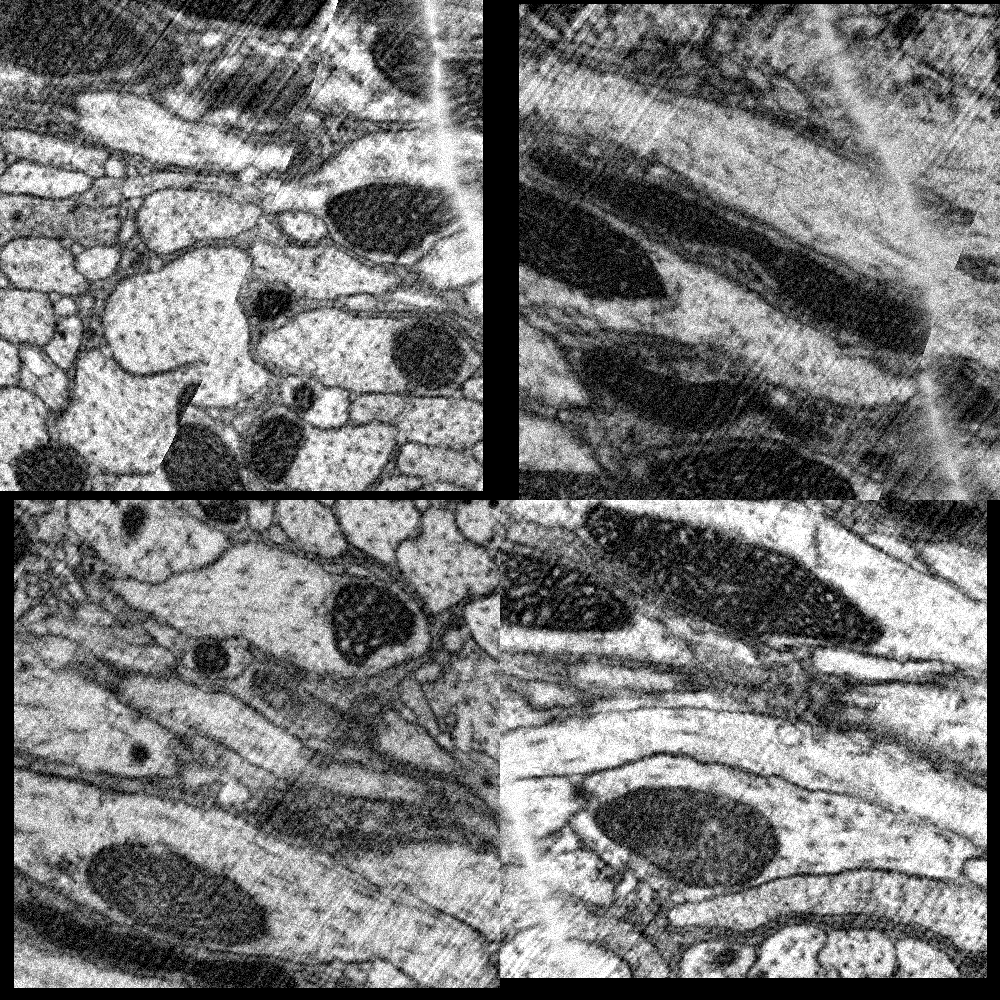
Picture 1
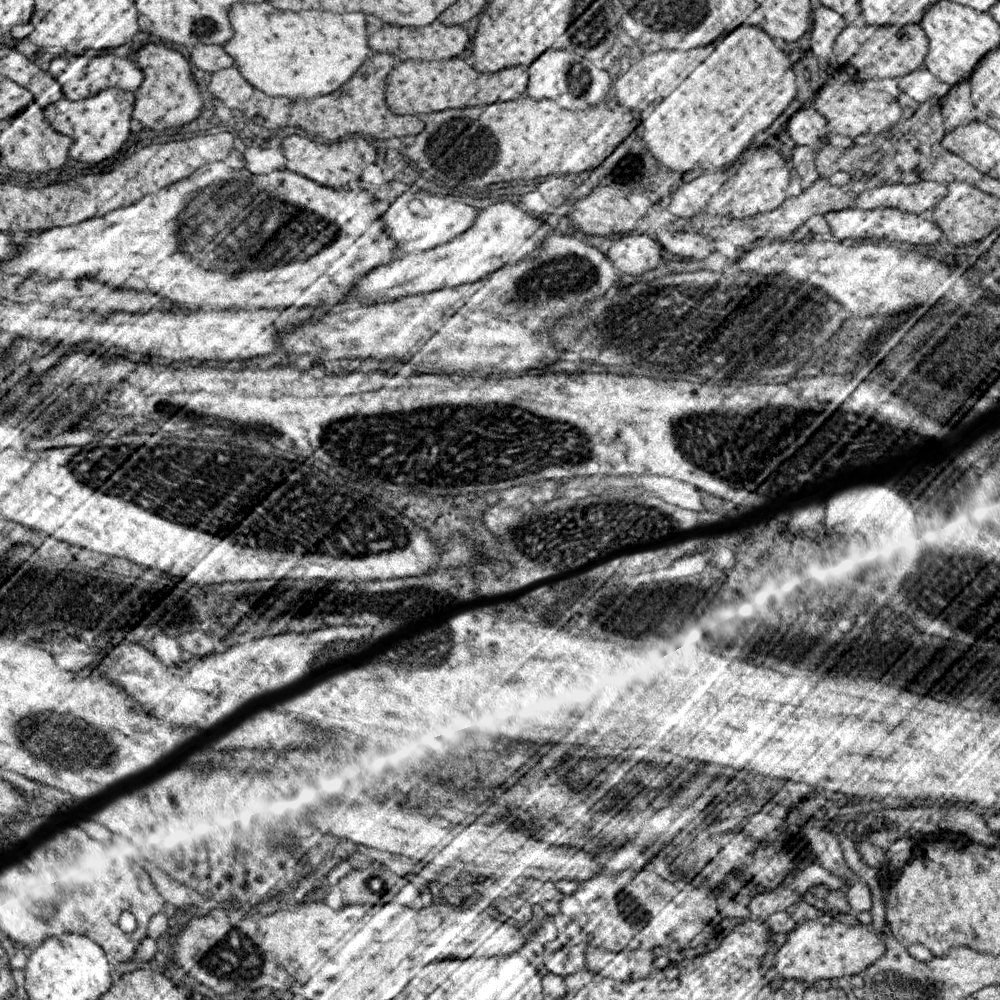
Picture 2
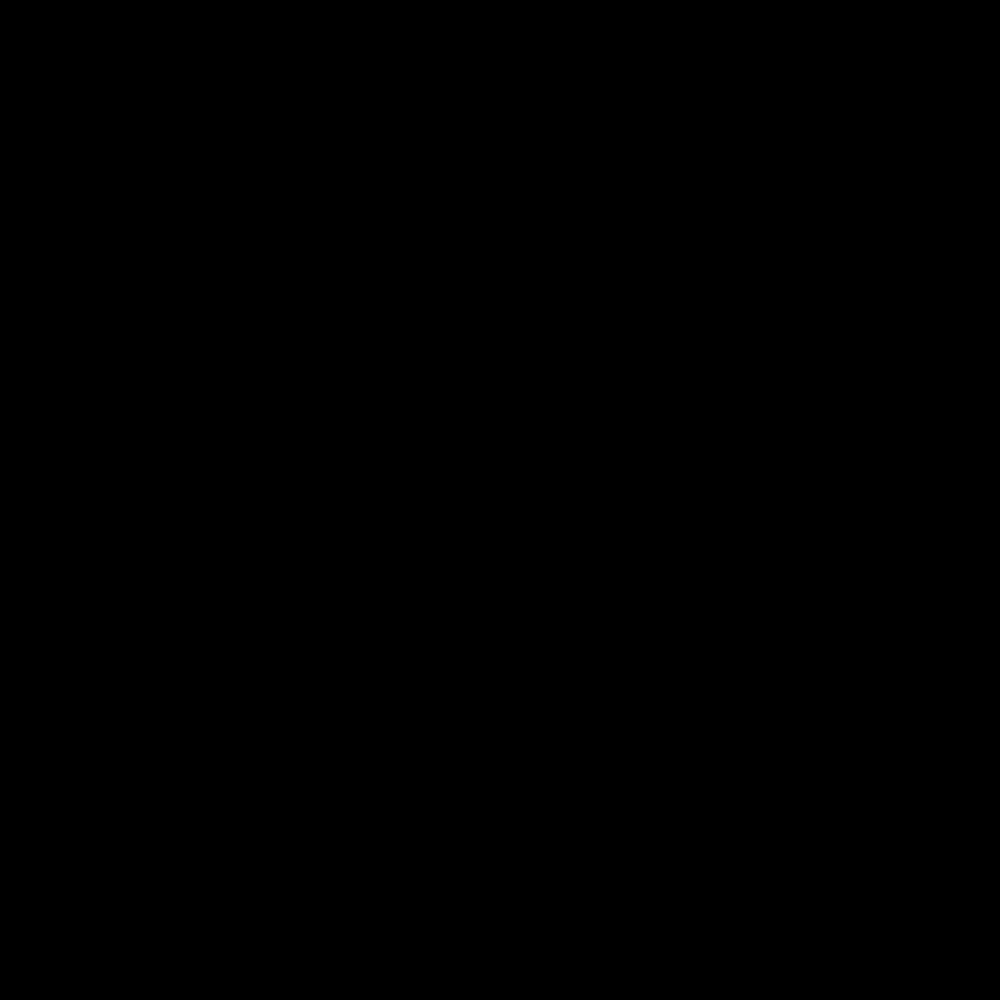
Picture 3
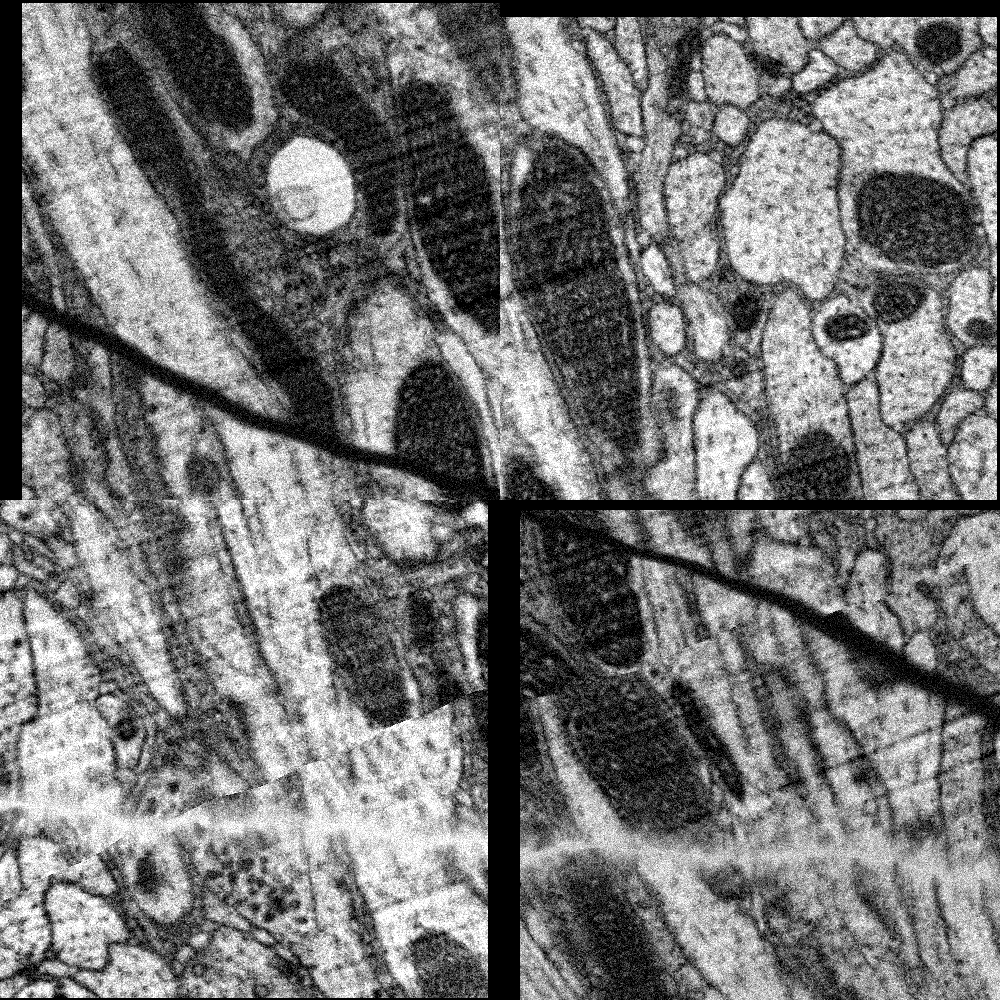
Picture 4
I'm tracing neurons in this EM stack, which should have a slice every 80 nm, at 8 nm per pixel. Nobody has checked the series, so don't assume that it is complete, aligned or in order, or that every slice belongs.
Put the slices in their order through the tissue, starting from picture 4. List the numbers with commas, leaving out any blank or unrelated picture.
4, 2, 1

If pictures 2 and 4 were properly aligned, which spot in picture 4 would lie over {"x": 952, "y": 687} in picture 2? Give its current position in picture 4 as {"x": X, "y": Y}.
{"x": 143, "y": 145}

